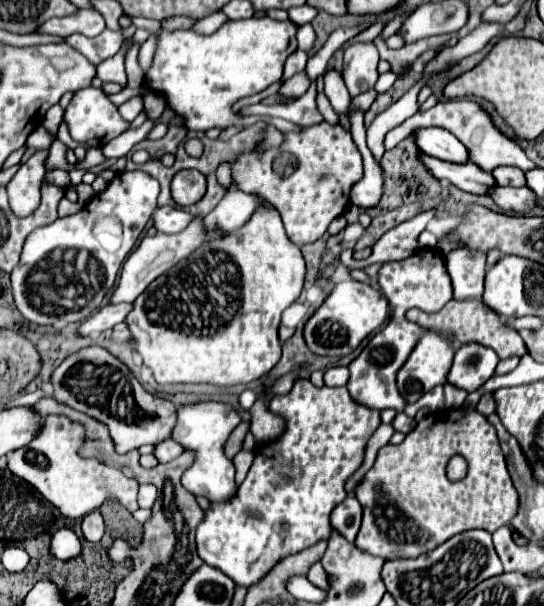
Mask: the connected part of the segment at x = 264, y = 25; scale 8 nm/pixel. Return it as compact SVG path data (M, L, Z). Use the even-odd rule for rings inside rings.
M269 17L225 21L211 35L199 35L191 29L159 29L155 33L157 49L145 79L151 91L161 91L165 95L167 107L183 119L183 125L189 131L250 126L260 121L259 116L236 116L233 105L281 79L285 59L297 49L295 33L297 25L293 21L273 21Z

